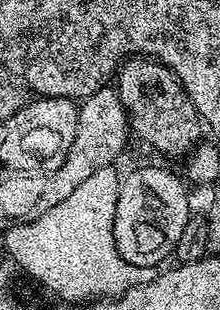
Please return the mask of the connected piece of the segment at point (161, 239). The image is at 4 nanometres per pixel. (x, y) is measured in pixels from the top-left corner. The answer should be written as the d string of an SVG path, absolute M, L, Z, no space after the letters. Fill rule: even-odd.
M139 167L122 176L117 197L117 213L113 221L113 237L115 248L125 261L138 267L155 267L166 255L170 256L174 252L177 241L181 241L181 233L185 233L185 225L193 217L187 191L183 188L184 180L180 179L163 167Z

